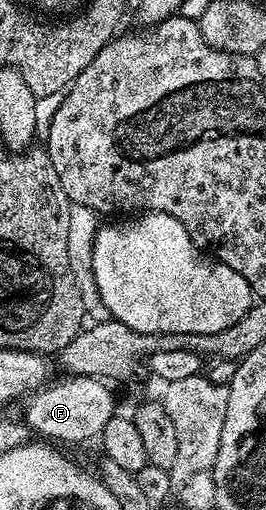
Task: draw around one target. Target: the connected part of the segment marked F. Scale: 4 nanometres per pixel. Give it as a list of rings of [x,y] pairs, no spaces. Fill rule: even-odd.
[[[88,374],[63,377],[63,382],[55,386],[46,384],[33,395],[34,398],[26,406],[24,422],[31,431],[44,434],[45,439],[55,443],[86,442],[89,438],[97,439],[101,435],[104,424],[112,420],[116,413],[114,394],[101,378],[92,378]]]

